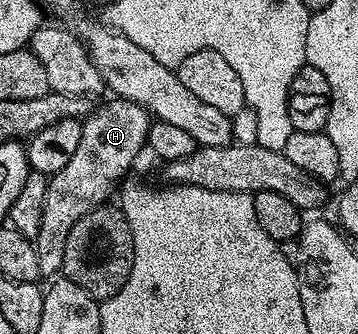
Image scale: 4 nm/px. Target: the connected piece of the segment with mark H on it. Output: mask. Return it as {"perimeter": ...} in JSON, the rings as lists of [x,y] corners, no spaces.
{"perimeter":[[[111,99],[108,105],[103,105],[87,114],[83,121],[81,131],[81,143],[73,154],[73,159],[61,167],[61,171],[50,174],[47,182],[47,194],[45,195],[45,211],[41,211],[41,225],[37,235],[33,238],[37,251],[37,267],[40,274],[47,279],[54,278],[63,268],[65,259],[65,239],[69,239],[69,231],[81,215],[93,211],[98,205],[104,204],[111,192],[116,192],[120,184],[119,179],[126,173],[127,168],[139,157],[139,152],[144,152],[147,143],[147,132],[153,120],[150,113],[137,103],[122,99]]]}

